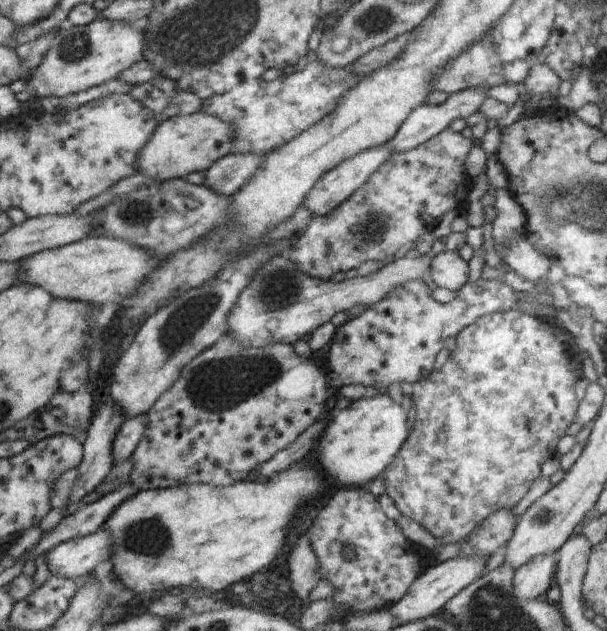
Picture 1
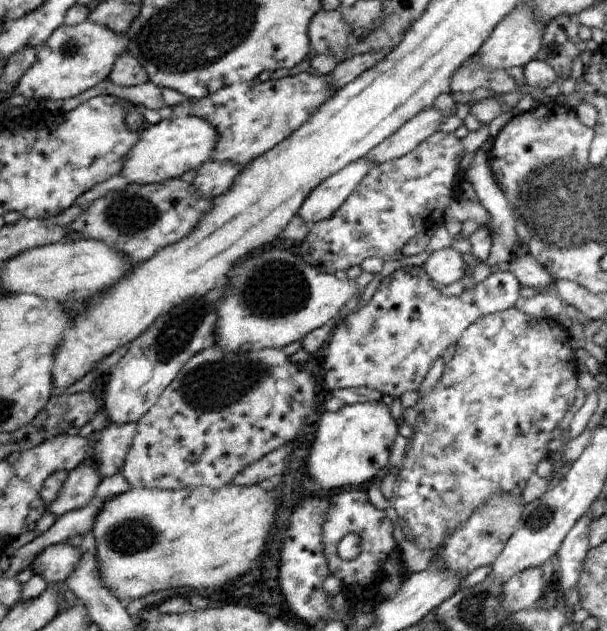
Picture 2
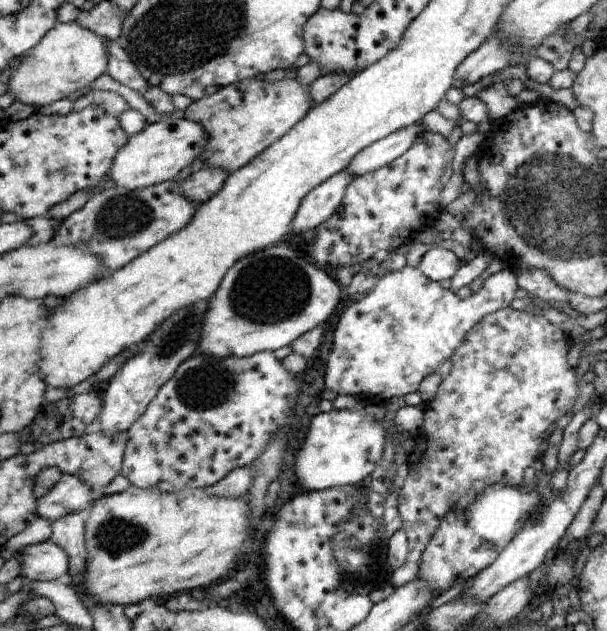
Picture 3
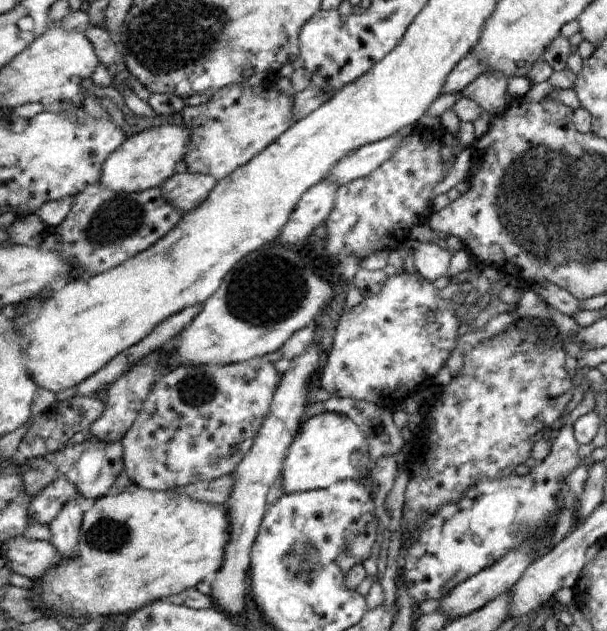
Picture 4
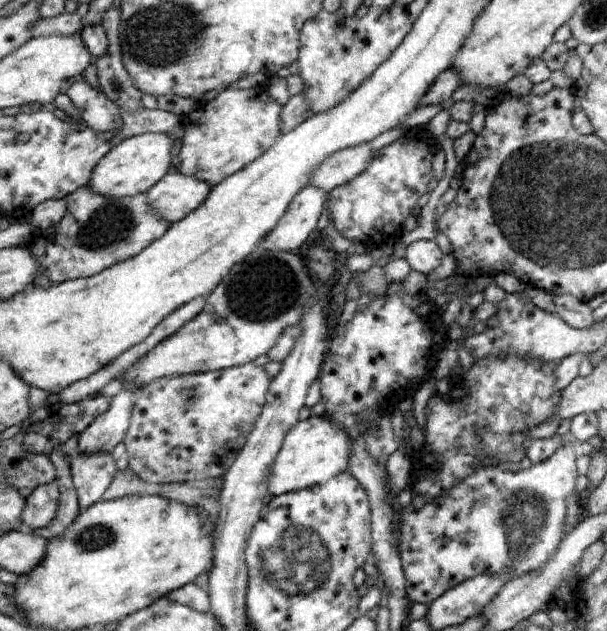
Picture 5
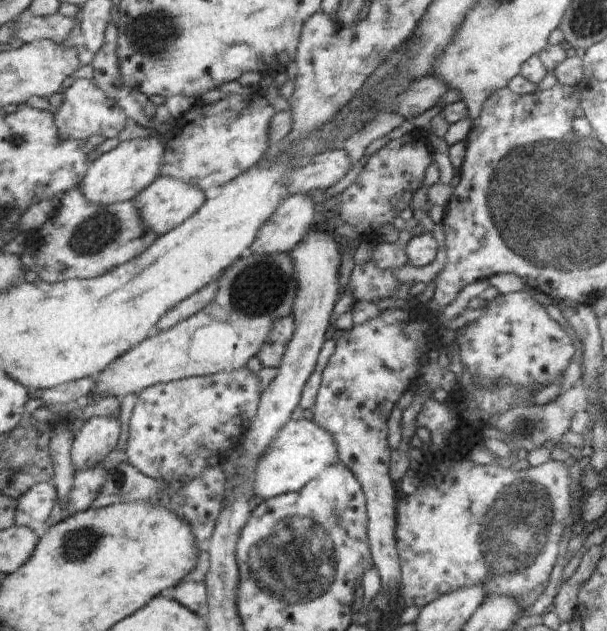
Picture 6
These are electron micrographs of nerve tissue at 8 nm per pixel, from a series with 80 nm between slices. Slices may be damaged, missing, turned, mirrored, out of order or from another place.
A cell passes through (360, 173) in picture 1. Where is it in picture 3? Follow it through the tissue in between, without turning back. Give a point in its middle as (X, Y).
(317, 209)

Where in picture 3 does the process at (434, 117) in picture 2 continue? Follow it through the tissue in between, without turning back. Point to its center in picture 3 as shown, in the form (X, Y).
(389, 149)

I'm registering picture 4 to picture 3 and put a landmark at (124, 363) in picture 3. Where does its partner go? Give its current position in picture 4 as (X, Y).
(124, 363)

